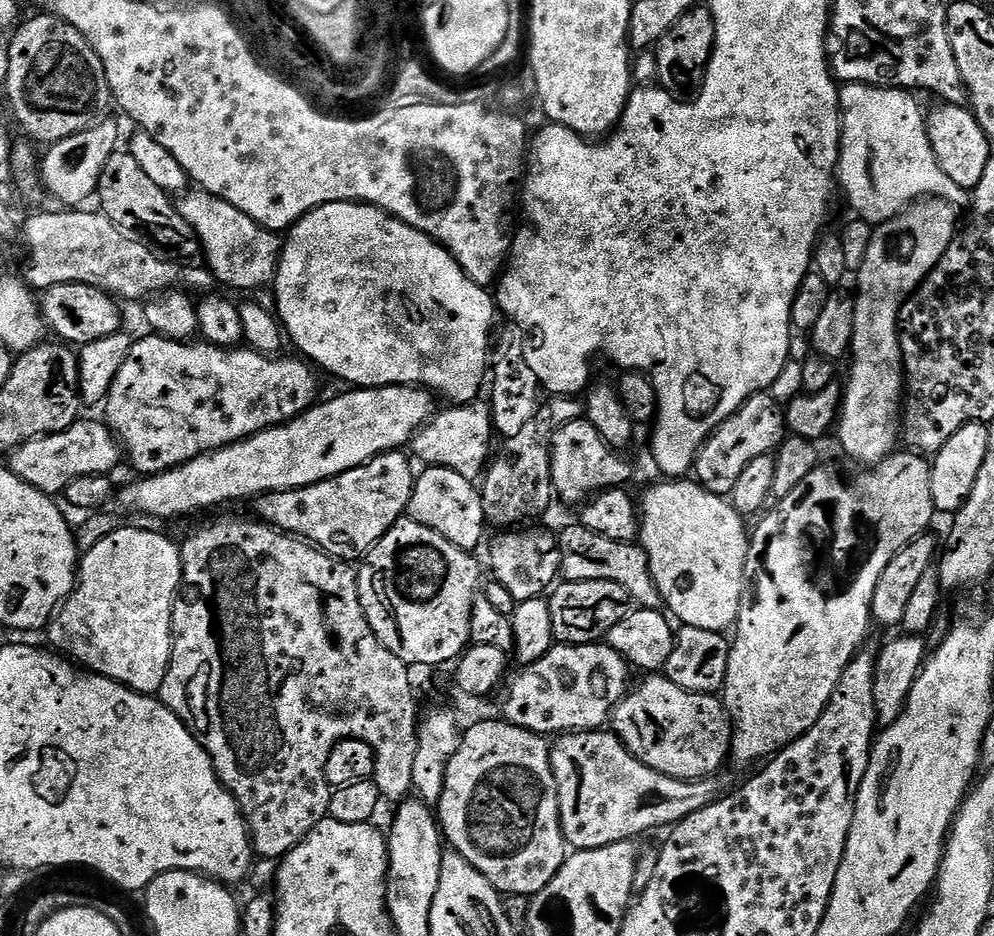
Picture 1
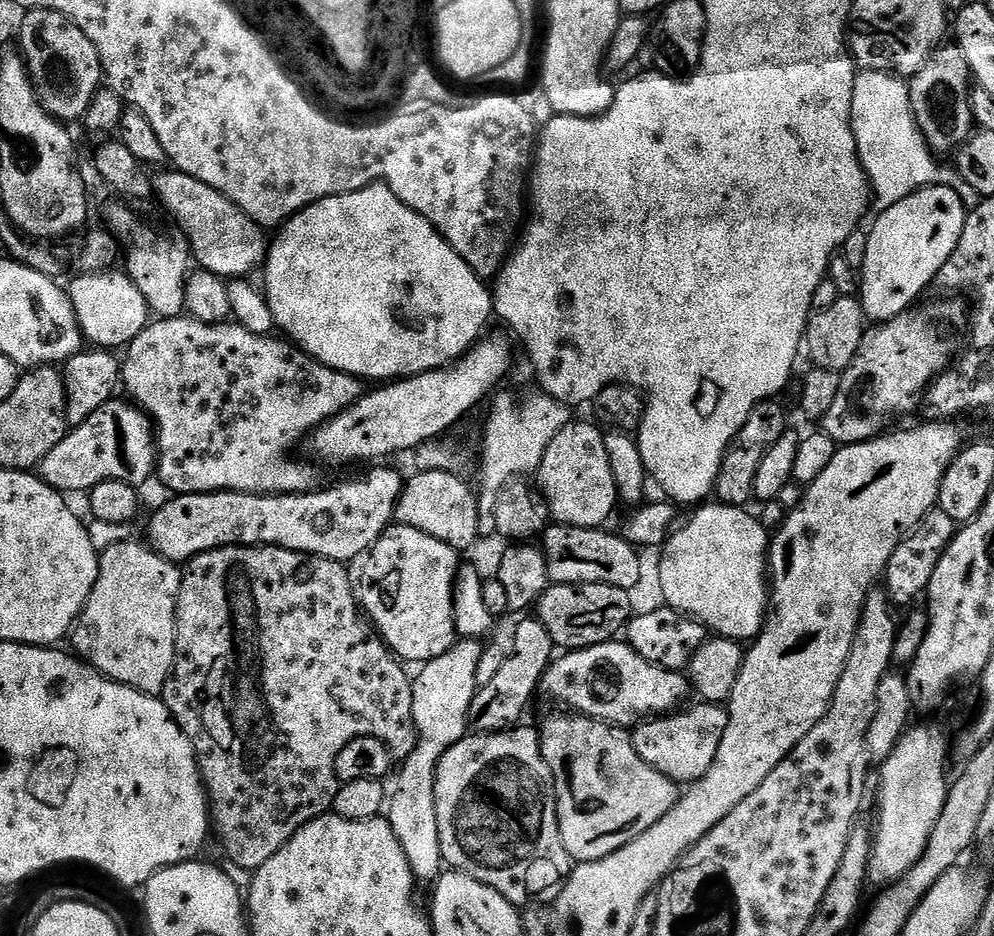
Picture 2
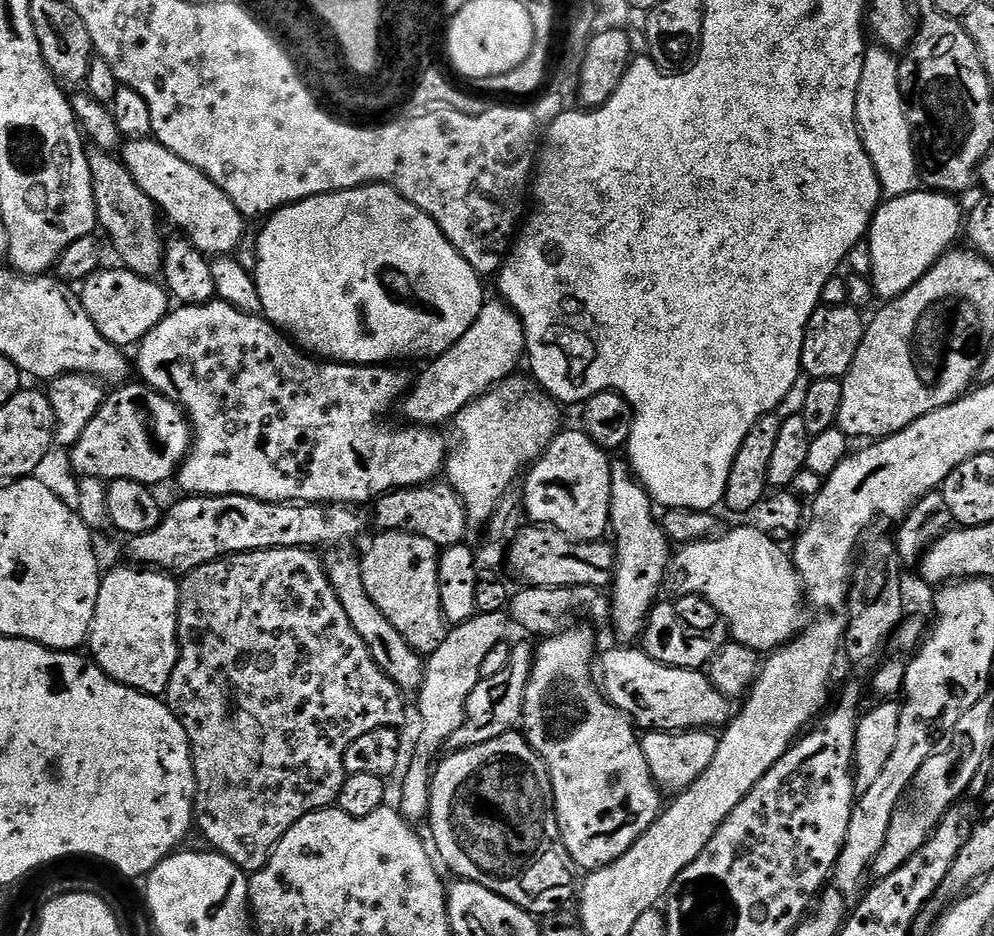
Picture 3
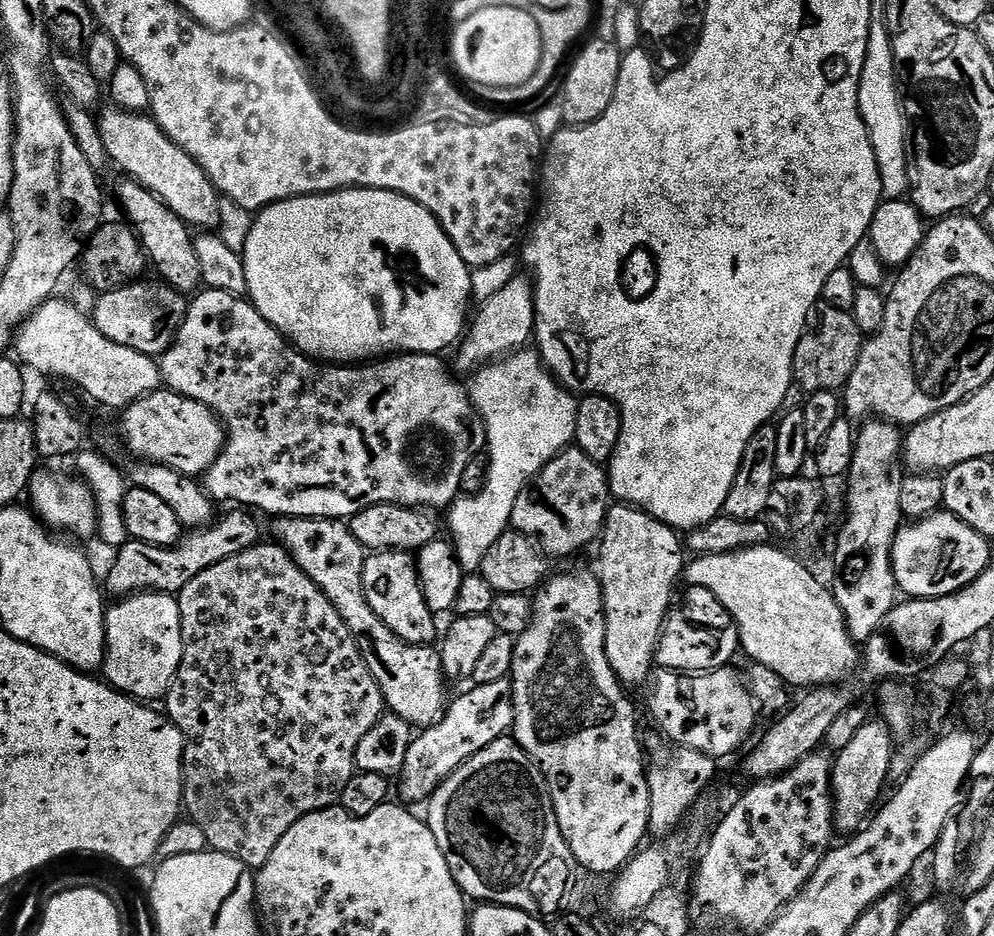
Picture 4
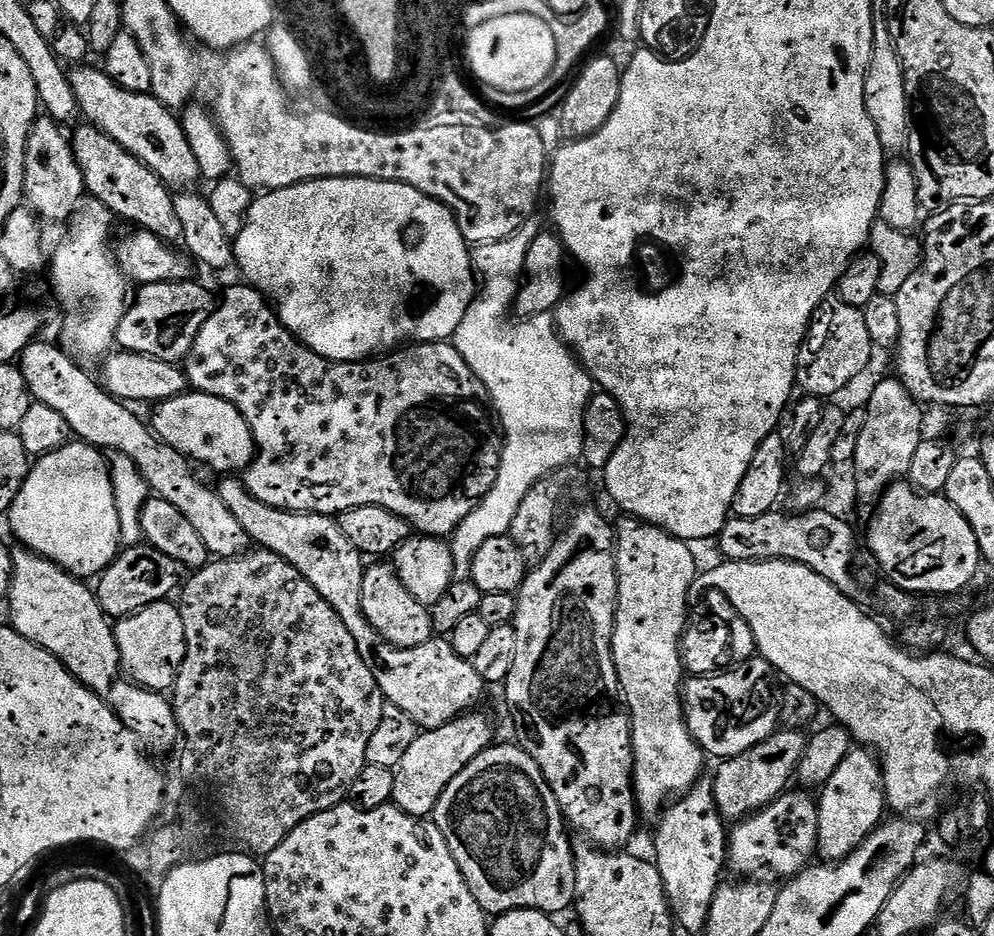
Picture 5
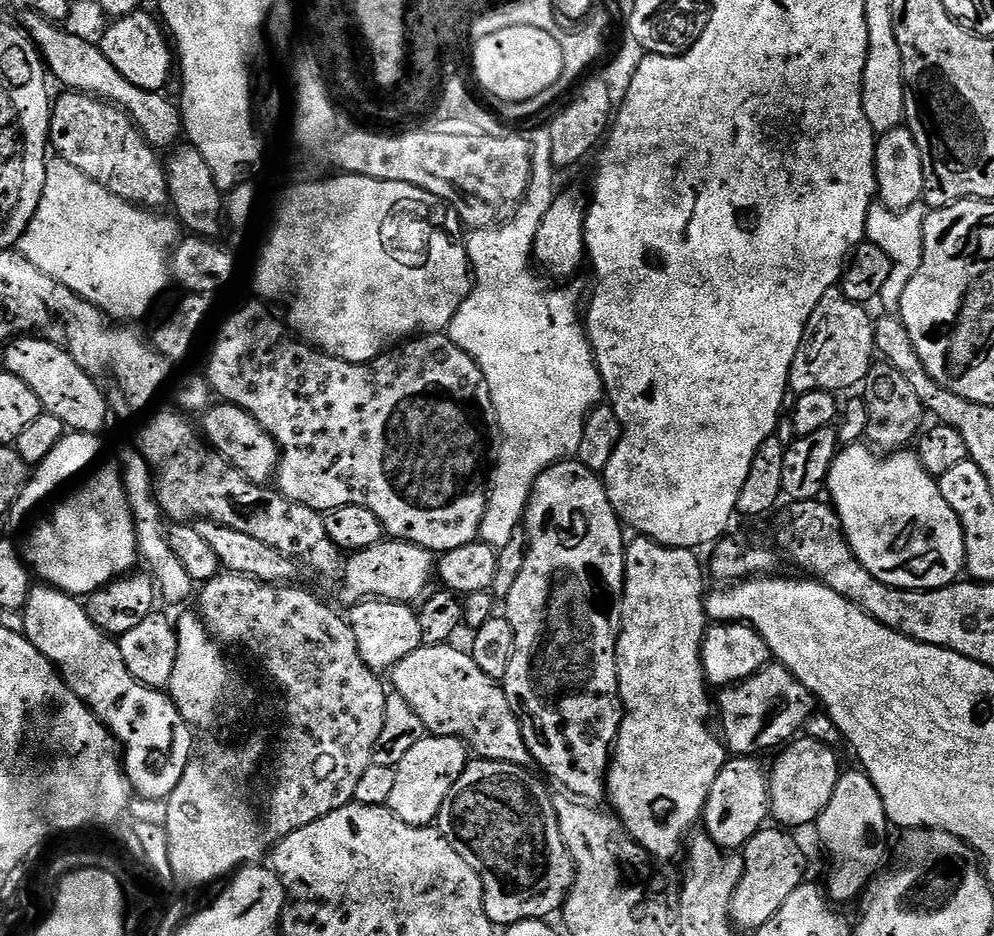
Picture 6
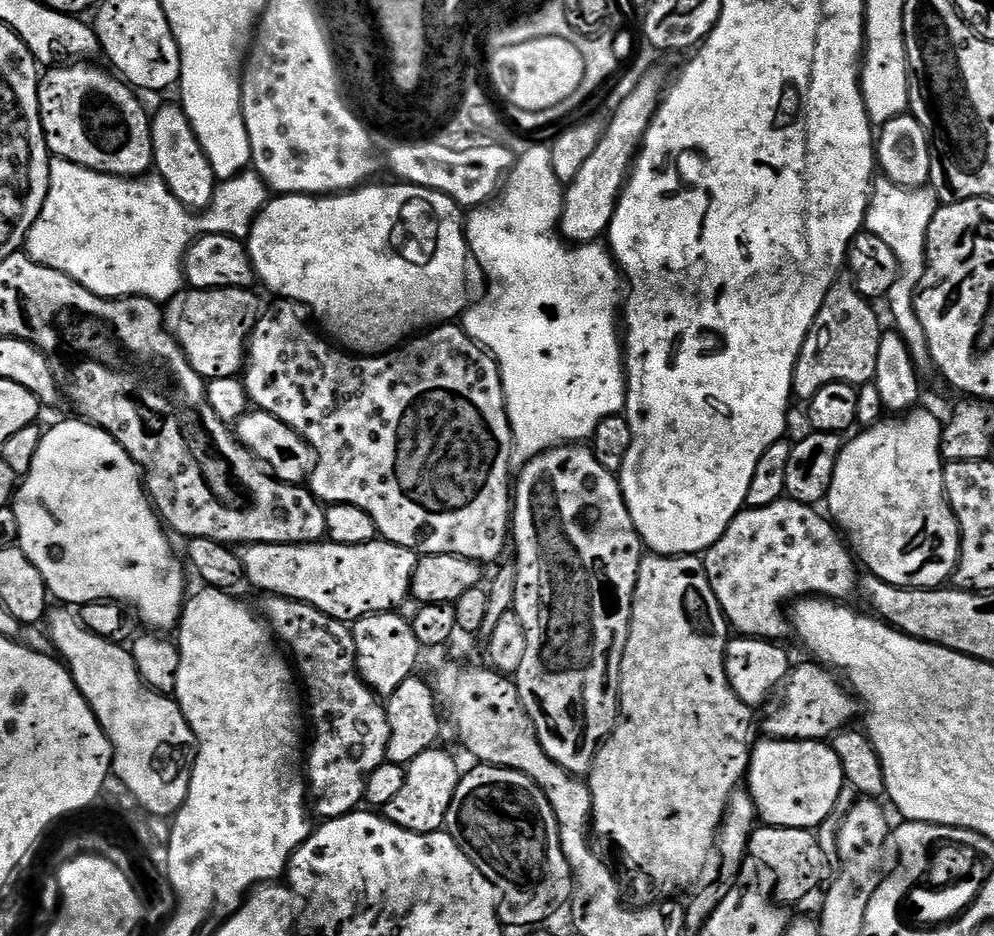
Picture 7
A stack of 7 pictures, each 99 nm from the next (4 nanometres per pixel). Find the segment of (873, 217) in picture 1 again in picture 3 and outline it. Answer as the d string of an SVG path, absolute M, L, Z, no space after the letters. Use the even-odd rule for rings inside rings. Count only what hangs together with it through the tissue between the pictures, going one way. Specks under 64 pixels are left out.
M872 46L864 53L862 82L858 82L858 94L856 95L856 124L860 127L860 137L866 154L870 154L870 162L878 174L881 193L891 198L917 191L918 157L916 145L912 142L912 128L908 124L908 110L904 103L904 95L900 92L900 60L887 48Z

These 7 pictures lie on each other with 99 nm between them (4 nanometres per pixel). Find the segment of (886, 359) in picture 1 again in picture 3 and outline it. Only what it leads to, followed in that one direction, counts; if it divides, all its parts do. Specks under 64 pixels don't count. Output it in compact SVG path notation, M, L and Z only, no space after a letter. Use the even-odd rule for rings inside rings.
M917 190L904 196L885 199L877 208L868 227L872 269L872 291L881 301L897 300L910 286L914 286L940 257L953 247L956 235L962 232L962 212L955 195L947 192Z

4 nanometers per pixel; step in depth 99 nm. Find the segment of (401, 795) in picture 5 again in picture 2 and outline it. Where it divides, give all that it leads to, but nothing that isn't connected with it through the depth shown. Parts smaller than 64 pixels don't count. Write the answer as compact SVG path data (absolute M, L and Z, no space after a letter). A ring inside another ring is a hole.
M529 618L520 620L512 632L512 652L505 655L498 674L494 674L491 682L476 689L476 696L470 702L468 723L471 731L476 734L503 732L511 729L516 720L528 708L532 694L541 685L542 677L554 656L552 639L546 634L546 628L540 620ZM553 652L553 653L552 653ZM516 720L516 721L515 721Z

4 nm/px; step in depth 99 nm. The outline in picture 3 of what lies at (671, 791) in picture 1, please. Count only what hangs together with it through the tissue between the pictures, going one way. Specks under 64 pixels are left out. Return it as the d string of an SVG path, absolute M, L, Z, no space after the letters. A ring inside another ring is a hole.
M569 626L560 635L541 639L535 645L532 658L532 673L528 679L526 694L524 695L522 732L523 735L528 737L530 747L540 755L540 759L543 760L544 765L548 768L548 777L552 783L552 802L556 805L556 821L560 827L560 841L564 844L569 858L572 859L573 865L577 869L595 870L605 868L610 862L622 858L622 854L626 854L626 850L630 850L630 846L634 846L634 842L638 842L641 834L661 814L662 803L660 804L660 799L662 799L662 793L656 787L655 780L652 779L651 770L646 766L646 758L640 749L637 729L623 712L620 712L614 705L609 704L604 699L603 695L598 691L597 685L594 683L594 657L597 655L598 647L596 648L596 636L591 632L593 629L591 627L588 627L589 629L576 627Z

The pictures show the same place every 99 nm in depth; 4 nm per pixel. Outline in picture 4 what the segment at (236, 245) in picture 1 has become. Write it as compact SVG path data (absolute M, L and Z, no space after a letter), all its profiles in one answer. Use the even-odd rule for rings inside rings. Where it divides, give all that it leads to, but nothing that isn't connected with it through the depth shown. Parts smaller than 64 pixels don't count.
M115 106L106 108L99 113L98 123L109 161L115 167L117 164L125 177L137 180L143 188L166 202L166 206L170 206L170 210L174 210L174 214L178 214L178 218L182 218L193 229L219 229L216 227L220 224L222 197L204 172L204 167L176 145L151 115L128 112Z

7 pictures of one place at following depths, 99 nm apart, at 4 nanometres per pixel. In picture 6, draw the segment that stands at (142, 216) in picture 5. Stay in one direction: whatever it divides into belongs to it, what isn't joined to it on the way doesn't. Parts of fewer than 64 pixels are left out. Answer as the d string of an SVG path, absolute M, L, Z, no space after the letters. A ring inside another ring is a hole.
M64 90L61 91L61 93L61 96L58 97L57 100L55 97L54 103L50 108L50 115L48 117L48 138L50 141L51 151L55 153L59 159L70 162L70 166L74 166L82 174L86 174L86 178L90 178L94 182L101 184L106 190L110 190L112 195L117 196L118 198L122 198L131 204L141 205L149 210L163 209L163 204L165 207L165 205L169 203L168 183L164 177L166 171L165 165L162 163L161 157L160 160L158 157L156 157L159 156L157 149L153 148L152 145L144 139L144 136L136 129L136 125L133 124L132 119L128 116L127 112L125 112L123 108L117 108L116 105L108 103L106 100L98 100L94 96L87 96L84 92Z

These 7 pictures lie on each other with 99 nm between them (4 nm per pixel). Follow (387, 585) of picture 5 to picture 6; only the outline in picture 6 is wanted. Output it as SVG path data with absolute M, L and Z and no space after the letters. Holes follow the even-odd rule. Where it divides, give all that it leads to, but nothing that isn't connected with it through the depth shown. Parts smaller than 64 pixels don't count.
M361 600L359 604L351 605L349 612L352 613L347 613L346 619L354 630L358 650L366 666L377 674L387 673L424 644L420 618L412 604L399 604L393 600Z

